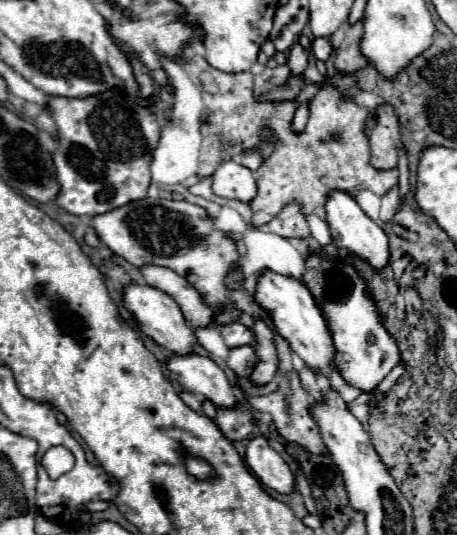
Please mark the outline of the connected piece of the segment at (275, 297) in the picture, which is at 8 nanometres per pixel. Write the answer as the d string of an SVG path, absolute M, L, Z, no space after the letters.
M265 271L259 277L255 301L263 305L265 311L271 313L279 335L289 341L291 349L305 361L305 365L313 373L331 377L337 371L333 367L333 339L329 339L329 327L325 327L325 315L317 311L313 295L309 295L309 289L301 281L277 275L273 271Z

